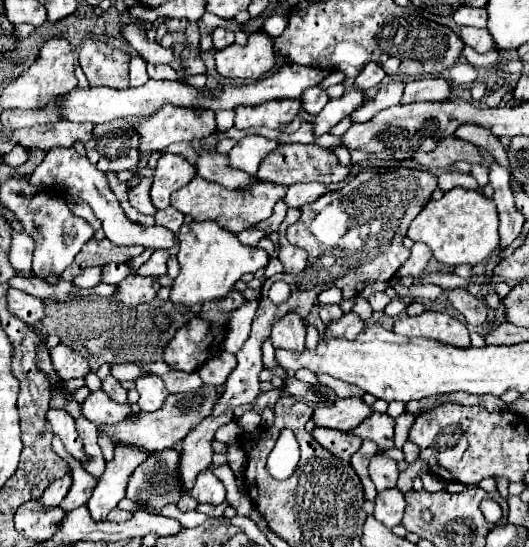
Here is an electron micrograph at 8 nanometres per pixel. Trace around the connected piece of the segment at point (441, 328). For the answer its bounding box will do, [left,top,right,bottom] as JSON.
[394,310,470,348]

